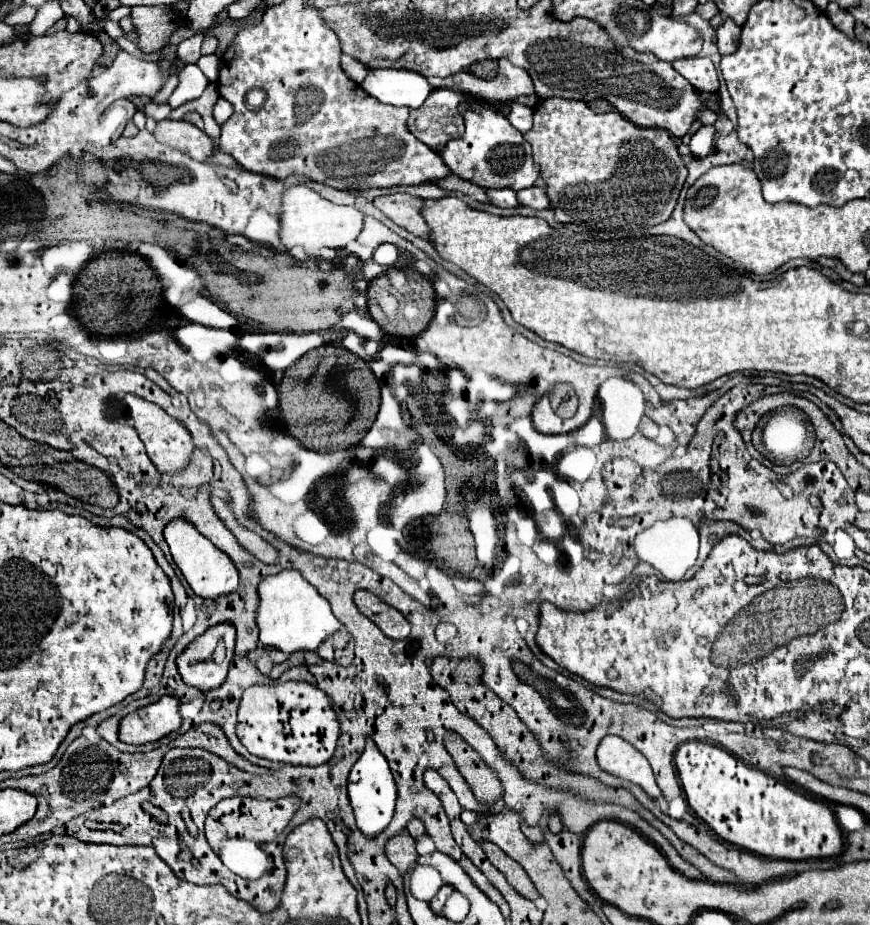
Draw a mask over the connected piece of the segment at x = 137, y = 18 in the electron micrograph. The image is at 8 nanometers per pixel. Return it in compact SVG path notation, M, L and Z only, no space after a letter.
M136 6L131 9L132 23L138 33L138 49L142 53L154 53L168 45L174 31L188 25L186 18L169 7Z

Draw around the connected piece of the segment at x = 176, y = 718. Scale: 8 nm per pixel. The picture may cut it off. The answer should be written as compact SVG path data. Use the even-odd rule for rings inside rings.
M164 695L156 703L128 713L118 725L118 737L128 745L154 743L176 731L180 723L180 701L172 695Z

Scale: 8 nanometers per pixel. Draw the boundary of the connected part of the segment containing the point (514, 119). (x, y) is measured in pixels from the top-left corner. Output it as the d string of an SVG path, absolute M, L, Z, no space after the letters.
M512 103L510 111L508 111L508 121L520 133L526 133L530 129L530 125L532 125L532 109L526 107L526 105L520 105L520 103Z

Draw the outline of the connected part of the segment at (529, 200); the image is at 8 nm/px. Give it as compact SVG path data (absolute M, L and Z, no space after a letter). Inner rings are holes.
M528 187L526 191L518 191L518 201L532 209L548 209L550 207L546 191L540 187Z

